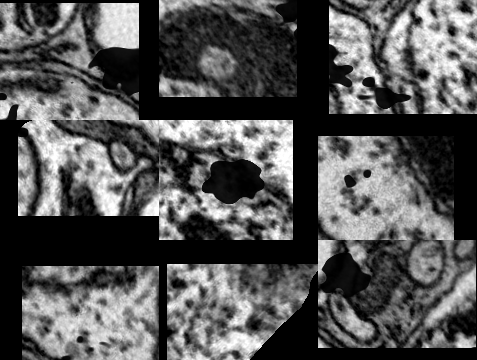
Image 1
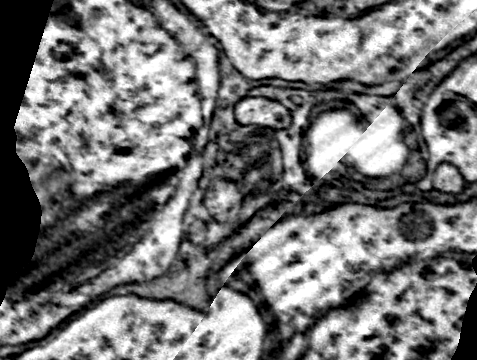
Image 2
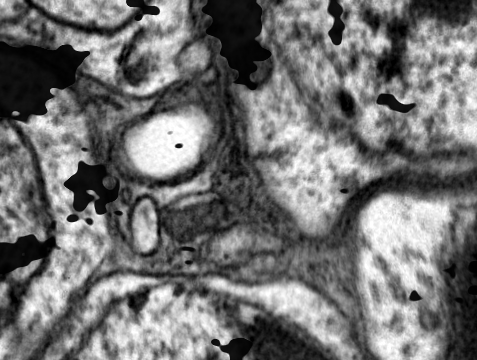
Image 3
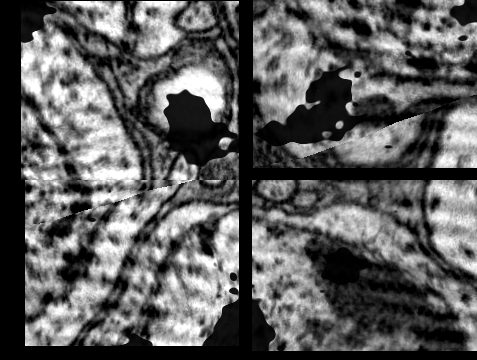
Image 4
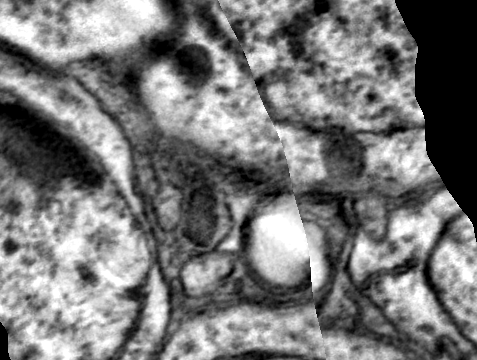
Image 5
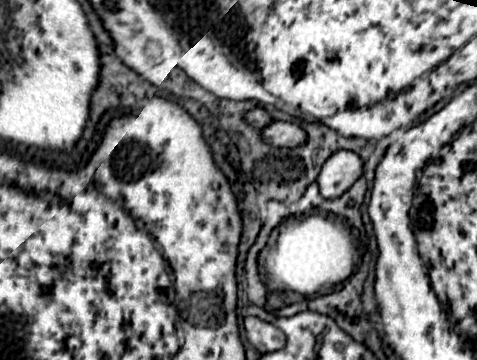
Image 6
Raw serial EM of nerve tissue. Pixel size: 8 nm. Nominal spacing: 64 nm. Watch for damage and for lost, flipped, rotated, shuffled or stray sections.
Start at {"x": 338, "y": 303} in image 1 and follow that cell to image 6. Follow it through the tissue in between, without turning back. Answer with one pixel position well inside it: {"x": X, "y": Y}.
{"x": 336, "y": 174}

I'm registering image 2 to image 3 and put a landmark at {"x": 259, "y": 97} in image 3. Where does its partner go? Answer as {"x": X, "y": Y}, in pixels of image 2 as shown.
{"x": 389, "y": 220}

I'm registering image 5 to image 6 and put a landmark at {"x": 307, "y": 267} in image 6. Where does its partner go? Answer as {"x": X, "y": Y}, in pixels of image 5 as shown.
{"x": 293, "y": 241}

